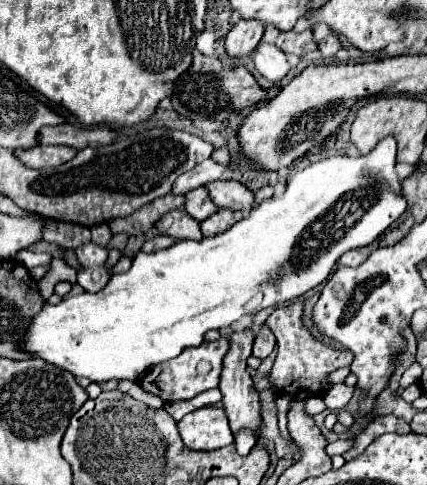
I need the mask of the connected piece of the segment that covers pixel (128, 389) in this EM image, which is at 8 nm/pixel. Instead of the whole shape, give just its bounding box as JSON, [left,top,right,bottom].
[116,379,164,409]

